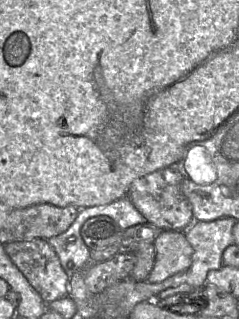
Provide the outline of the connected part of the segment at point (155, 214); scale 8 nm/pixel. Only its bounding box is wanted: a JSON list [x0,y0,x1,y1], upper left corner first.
[126,166,195,232]

